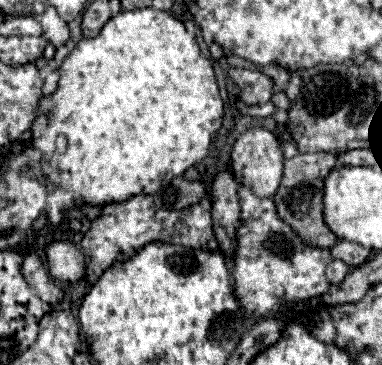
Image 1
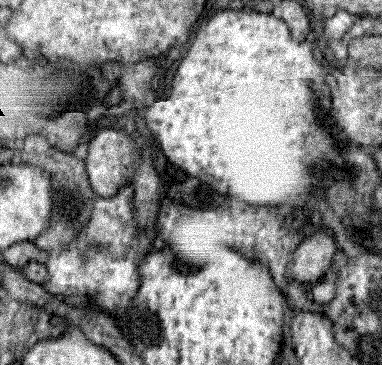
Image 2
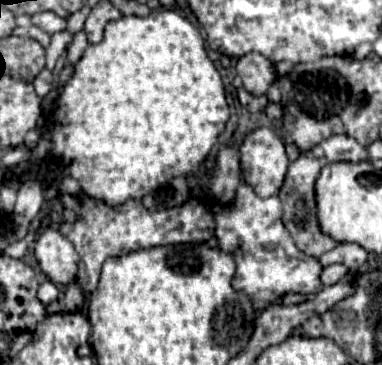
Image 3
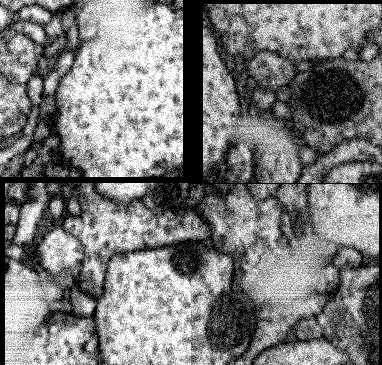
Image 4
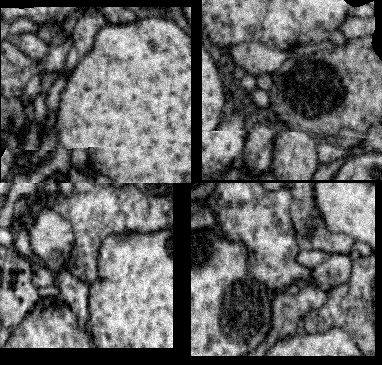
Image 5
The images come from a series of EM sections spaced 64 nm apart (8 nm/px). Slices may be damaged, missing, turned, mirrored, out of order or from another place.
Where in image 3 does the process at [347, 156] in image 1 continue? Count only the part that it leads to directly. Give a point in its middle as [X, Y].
[380, 150]

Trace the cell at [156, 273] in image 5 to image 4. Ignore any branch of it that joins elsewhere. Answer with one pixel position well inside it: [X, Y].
[178, 314]

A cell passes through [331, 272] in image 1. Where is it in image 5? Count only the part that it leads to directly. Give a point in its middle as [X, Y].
[336, 271]

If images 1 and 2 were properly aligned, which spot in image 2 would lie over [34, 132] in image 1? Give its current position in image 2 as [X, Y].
[337, 132]

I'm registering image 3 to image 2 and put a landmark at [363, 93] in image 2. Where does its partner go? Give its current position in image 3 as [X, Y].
[8, 93]

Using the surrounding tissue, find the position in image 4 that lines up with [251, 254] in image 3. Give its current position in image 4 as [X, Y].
[248, 255]

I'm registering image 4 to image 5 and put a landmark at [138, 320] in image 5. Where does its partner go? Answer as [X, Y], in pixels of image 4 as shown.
[145, 335]

